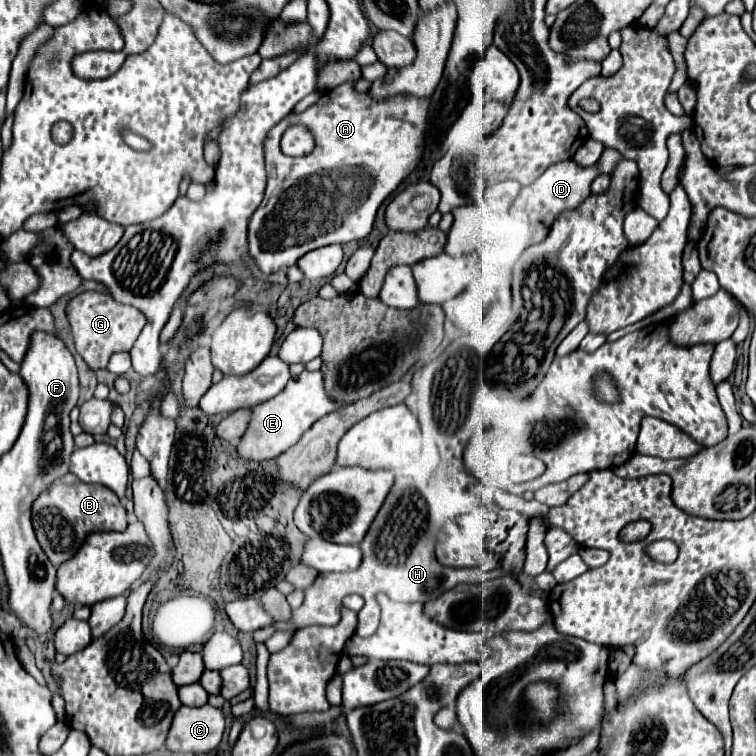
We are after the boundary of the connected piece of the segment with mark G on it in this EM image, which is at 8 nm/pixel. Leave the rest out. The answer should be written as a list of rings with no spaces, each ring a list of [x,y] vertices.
[[[94,290],[76,294],[66,306],[66,316],[68,316],[72,332],[74,332],[76,352],[86,360],[86,364],[92,370],[106,368],[108,358],[114,352],[132,350],[136,338],[140,336],[140,332],[146,324],[146,318],[138,308],[116,302],[108,292],[94,292]]]

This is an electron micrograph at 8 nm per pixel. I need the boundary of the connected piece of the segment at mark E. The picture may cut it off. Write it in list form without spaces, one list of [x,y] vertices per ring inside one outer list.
[[[304,370],[298,378],[292,378],[286,388],[276,394],[272,400],[266,400],[262,404],[256,404],[252,408],[252,416],[248,422],[248,428],[238,444],[238,454],[244,460],[270,460],[280,456],[284,450],[294,446],[296,440],[324,414],[338,410],[342,404],[332,402],[324,392],[324,378],[322,372],[308,372]]]

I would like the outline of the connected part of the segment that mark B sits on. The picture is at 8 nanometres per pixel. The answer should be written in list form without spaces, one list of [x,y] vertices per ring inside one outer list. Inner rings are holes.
[[[66,474],[52,482],[36,500],[34,504],[34,530],[38,542],[42,544],[44,552],[48,554],[50,562],[58,568],[62,562],[70,560],[78,548],[82,546],[84,538],[92,532],[122,532],[126,528],[126,510],[120,504],[118,496],[100,486],[100,484],[86,484],[80,482],[74,474]]]

